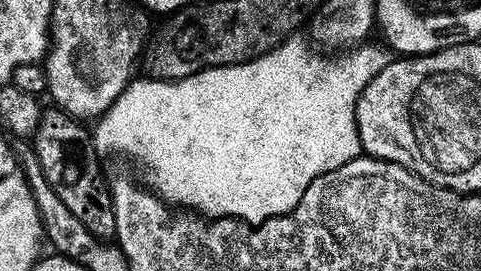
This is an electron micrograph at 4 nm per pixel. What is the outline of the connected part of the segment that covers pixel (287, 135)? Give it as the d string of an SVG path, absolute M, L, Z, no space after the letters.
M293 35L276 49L270 50L269 53L263 53L261 57L256 57L252 61L227 65L226 67L203 69L200 73L183 77L180 81L159 79L147 79L148 81L133 79L129 81L128 88L122 91L122 95L118 95L118 99L114 99L114 103L105 111L103 117L95 122L94 144L97 150L109 149L112 153L121 153L124 157L133 157L134 160L141 161L145 171L148 172L149 182L147 181L147 184L157 197L173 207L198 213L201 217L209 219L237 217L239 221L246 221L253 226L259 225L261 221L271 217L290 212L302 199L302 195L306 195L306 187L310 187L310 183L314 183L314 179L318 179L323 173L334 171L361 156L360 136L356 126L356 104L361 91L366 87L366 83L370 83L370 79L374 79L374 75L378 75L378 71L382 71L382 67L386 67L390 60L389 50L380 43L377 45L361 43L339 55L321 55L315 48L308 49L309 42L305 41L300 38L300 35Z

